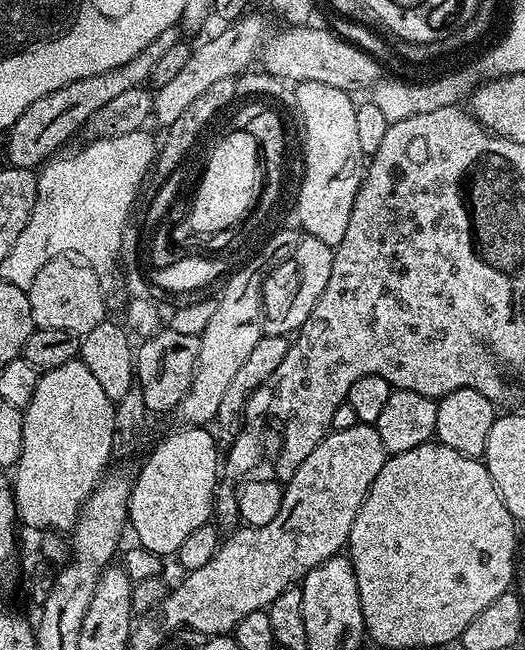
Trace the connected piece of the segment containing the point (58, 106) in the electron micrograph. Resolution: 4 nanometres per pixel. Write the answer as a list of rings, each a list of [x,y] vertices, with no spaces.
[[[179,27],[167,28],[146,46],[130,62],[126,62],[121,68],[106,70],[102,74],[96,74],[90,78],[80,78],[78,82],[70,82],[42,98],[38,102],[30,102],[26,110],[14,121],[11,128],[6,133],[8,141],[4,144],[4,152],[8,155],[7,163],[14,168],[39,169],[49,158],[57,155],[65,147],[64,143],[79,130],[87,125],[92,116],[106,102],[111,102],[114,98],[119,98],[126,90],[147,85],[152,78],[154,66],[173,49],[174,44],[182,40],[182,32]]]

